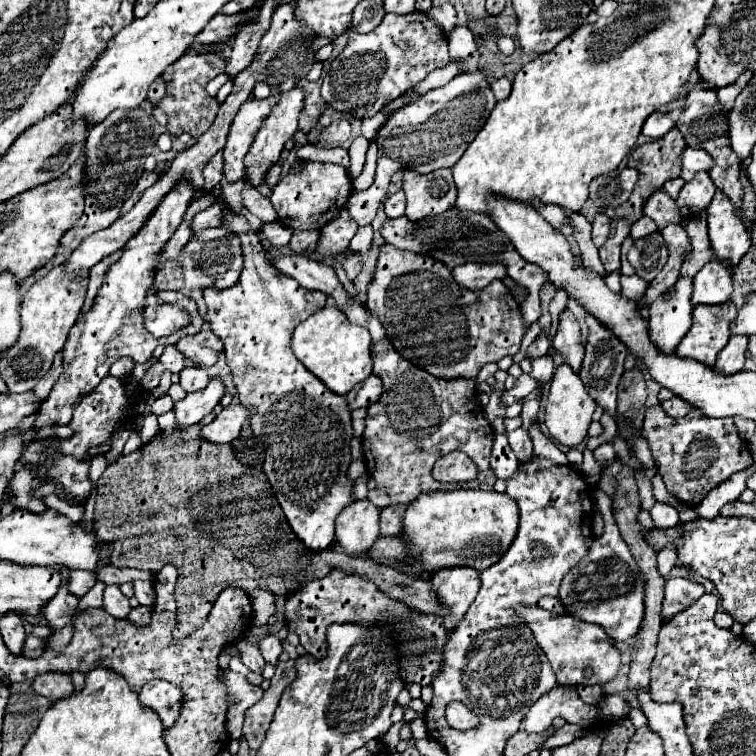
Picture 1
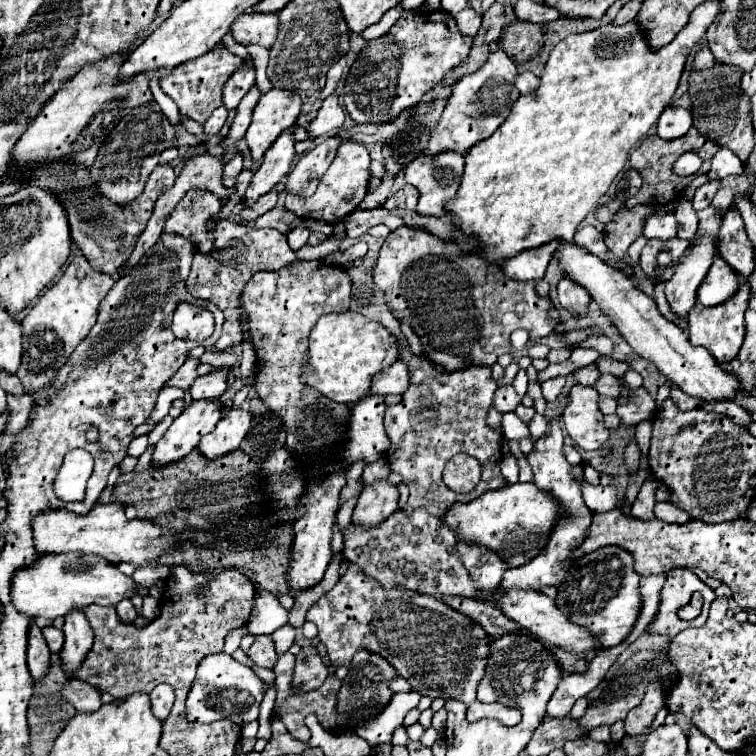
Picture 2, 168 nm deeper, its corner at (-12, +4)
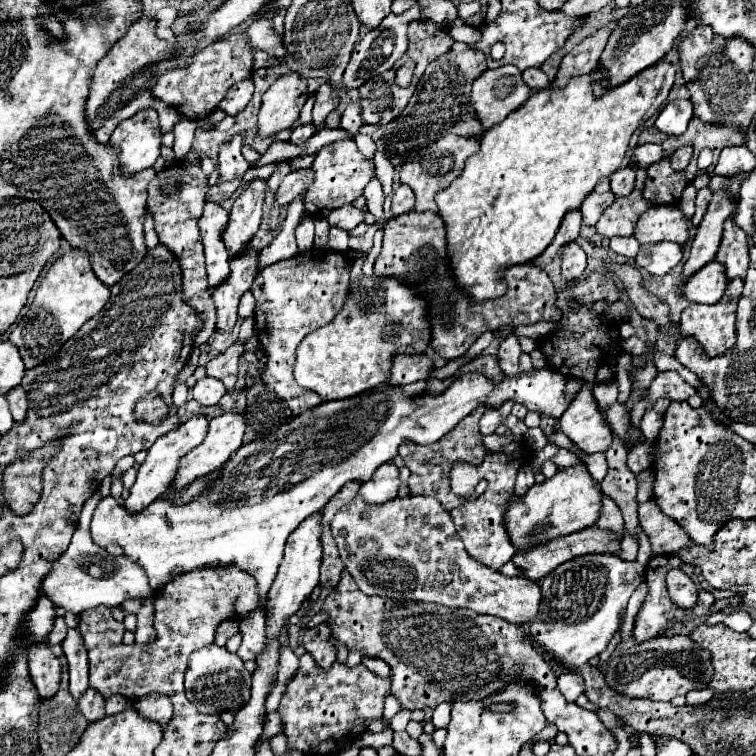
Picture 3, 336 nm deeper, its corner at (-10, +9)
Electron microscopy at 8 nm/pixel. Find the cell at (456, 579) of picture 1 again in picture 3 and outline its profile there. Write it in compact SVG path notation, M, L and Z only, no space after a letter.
M522 445L520 451L510 453L510 455L488 451L488 455L484 459L484 479L488 481L486 491L476 501L464 503L464 505L460 505L460 507L450 511L452 521L454 521L456 529L458 529L458 535L460 535L462 543L464 543L466 551L470 553L470 557L474 557L476 561L482 561L486 567L490 567L494 571L500 571L500 567L506 565L514 557L514 553L516 553L514 545L510 543L510 539L506 535L502 513L506 509L506 501L514 493L516 471L524 463L524 457L526 457L528 451L530 449L526 445Z

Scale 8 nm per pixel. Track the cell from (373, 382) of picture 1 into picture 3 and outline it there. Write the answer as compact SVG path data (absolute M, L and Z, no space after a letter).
M426 353L396 355L394 361L392 361L388 383L400 387L400 385L406 385L406 383L428 379L432 367L434 367L434 363Z

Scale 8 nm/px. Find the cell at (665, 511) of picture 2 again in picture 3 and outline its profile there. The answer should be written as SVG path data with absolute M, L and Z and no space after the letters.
M648 501L648 503L640 503L640 525L646 531L646 535L650 537L650 545L654 553L672 553L678 551L680 547L688 545L688 535L682 531L682 527L672 519L666 517L656 501Z

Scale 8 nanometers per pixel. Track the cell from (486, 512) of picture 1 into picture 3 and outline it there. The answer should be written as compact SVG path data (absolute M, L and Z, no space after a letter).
M570 467L544 483L534 483L526 495L512 495L504 511L504 525L512 545L518 551L544 545L560 535L568 535L594 525L600 517L600 485L590 477L584 467Z

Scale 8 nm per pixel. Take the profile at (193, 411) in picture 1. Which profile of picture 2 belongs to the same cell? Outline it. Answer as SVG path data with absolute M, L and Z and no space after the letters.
M192 402L190 406L186 406L154 446L152 466L160 468L186 458L186 454L190 454L198 446L200 438L214 430L220 418L220 402Z

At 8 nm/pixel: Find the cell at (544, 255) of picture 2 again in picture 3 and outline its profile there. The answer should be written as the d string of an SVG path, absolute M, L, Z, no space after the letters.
M570 211L570 213L566 213L566 217L562 219L562 225L560 225L554 241L548 245L548 249L546 249L542 255L538 255L532 263L538 265L538 267L548 265L548 263L554 259L554 255L556 255L566 243L570 243L570 241L574 241L574 239L578 237L580 225L582 225L582 215L580 215L580 211Z

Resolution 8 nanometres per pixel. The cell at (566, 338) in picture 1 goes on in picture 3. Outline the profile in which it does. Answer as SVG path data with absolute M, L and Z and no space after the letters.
M574 241L562 247L562 277L568 283L576 283L584 277L584 269L586 269L586 255L582 251L580 245L576 245Z

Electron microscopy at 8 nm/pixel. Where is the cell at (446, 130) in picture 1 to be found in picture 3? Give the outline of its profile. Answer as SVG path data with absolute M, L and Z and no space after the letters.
M504 65L498 69L486 69L472 83L470 107L486 131L518 109L530 93L532 89L522 81L518 67Z

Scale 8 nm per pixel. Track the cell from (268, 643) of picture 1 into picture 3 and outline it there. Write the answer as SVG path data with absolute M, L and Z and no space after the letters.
M308 653L302 655L298 673L288 681L278 707L288 747L298 749L304 755L338 753L344 745L360 737L374 719L382 717L382 703L388 691L390 679L380 679L362 663L350 669L336 661L324 671Z

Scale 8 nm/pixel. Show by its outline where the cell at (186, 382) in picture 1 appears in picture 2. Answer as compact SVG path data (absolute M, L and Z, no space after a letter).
M224 368L222 370L214 370L206 376L200 376L194 380L190 394L194 400L218 400L224 390L226 390L226 382L224 382Z

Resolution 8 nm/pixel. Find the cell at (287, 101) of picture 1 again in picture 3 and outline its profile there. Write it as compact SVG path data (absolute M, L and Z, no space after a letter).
M252 179L248 183L248 187L240 193L240 197L234 201L228 227L222 235L230 255L242 253L242 249L248 247L250 239L258 231L258 225L262 219L264 191L266 191L266 181L264 179Z

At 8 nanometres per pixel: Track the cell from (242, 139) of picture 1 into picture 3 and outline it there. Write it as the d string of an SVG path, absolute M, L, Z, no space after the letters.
M288 73L276 79L272 87L262 95L256 129L258 137L268 139L282 129L290 129L298 119L306 99L306 81L298 73Z

